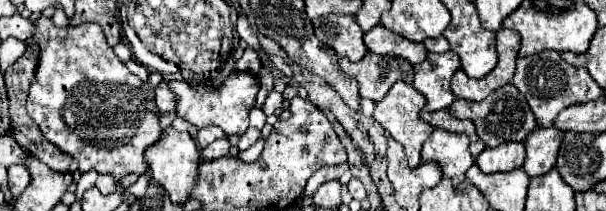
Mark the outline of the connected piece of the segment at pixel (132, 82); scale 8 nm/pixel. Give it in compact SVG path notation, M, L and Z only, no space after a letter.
M40 17L36 21L36 33L28 39L32 47L38 47L38 67L34 81L30 85L26 109L34 123L40 127L44 137L54 143L60 151L72 155L78 161L78 171L86 173L94 169L96 173L108 173L120 185L120 179L130 173L146 173L144 151L160 137L160 121L156 103L152 99L152 87L132 75L126 65L108 47L100 25L82 23L78 27L54 27L52 19Z

